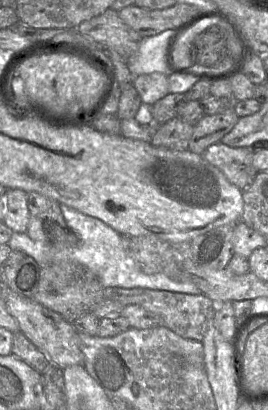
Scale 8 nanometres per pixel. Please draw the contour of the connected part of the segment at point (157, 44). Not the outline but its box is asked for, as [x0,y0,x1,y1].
[127,30,177,77]

